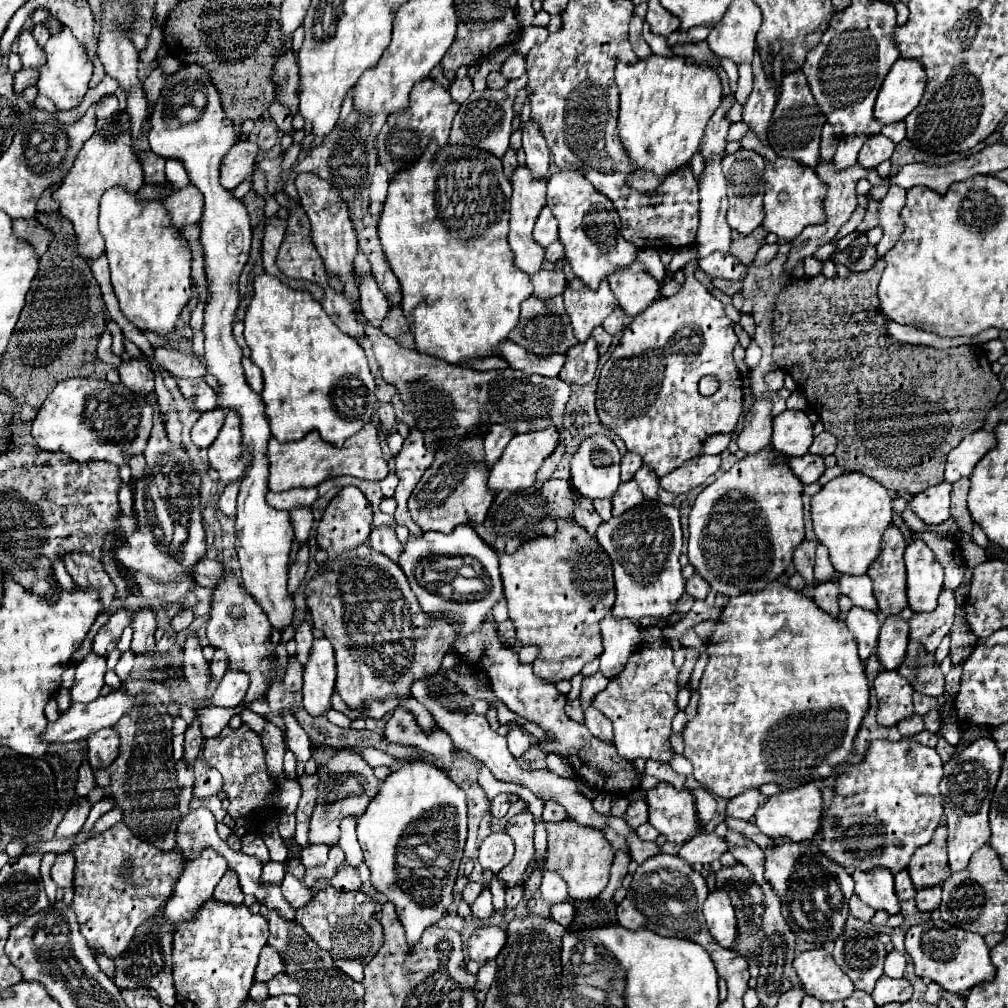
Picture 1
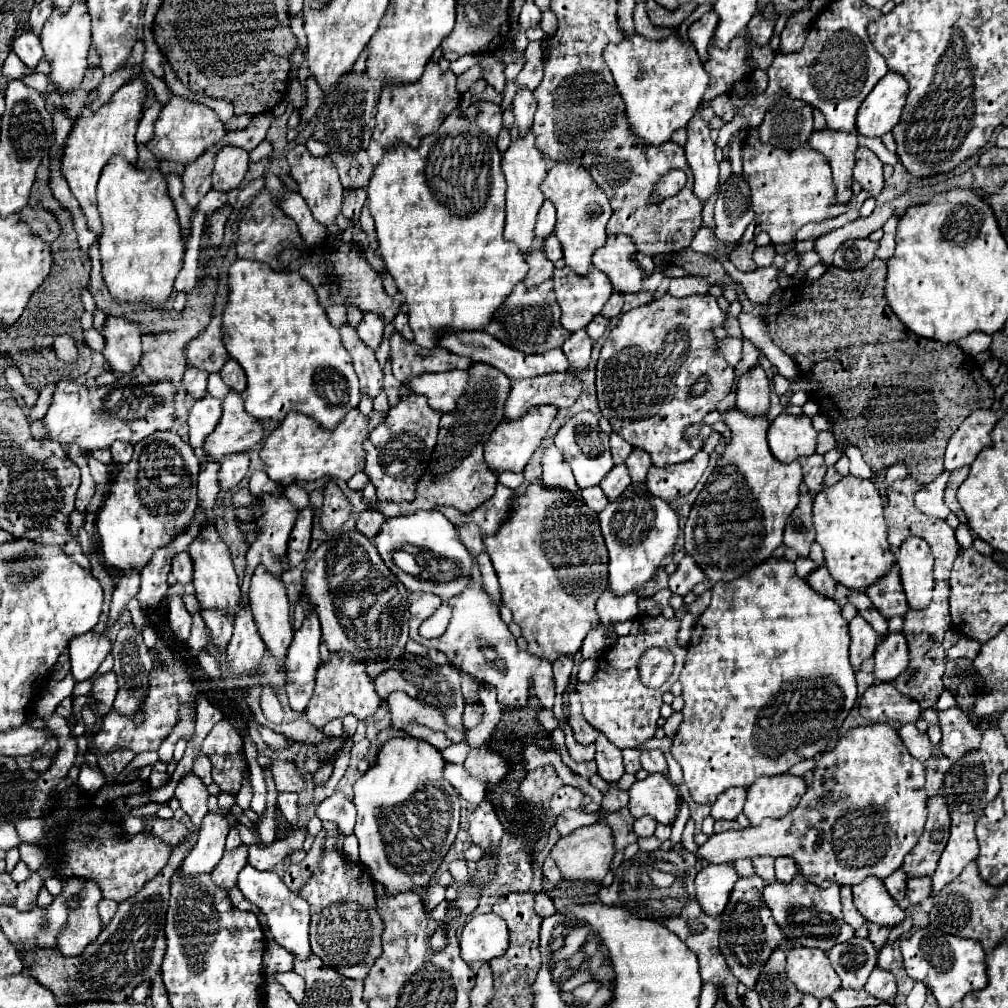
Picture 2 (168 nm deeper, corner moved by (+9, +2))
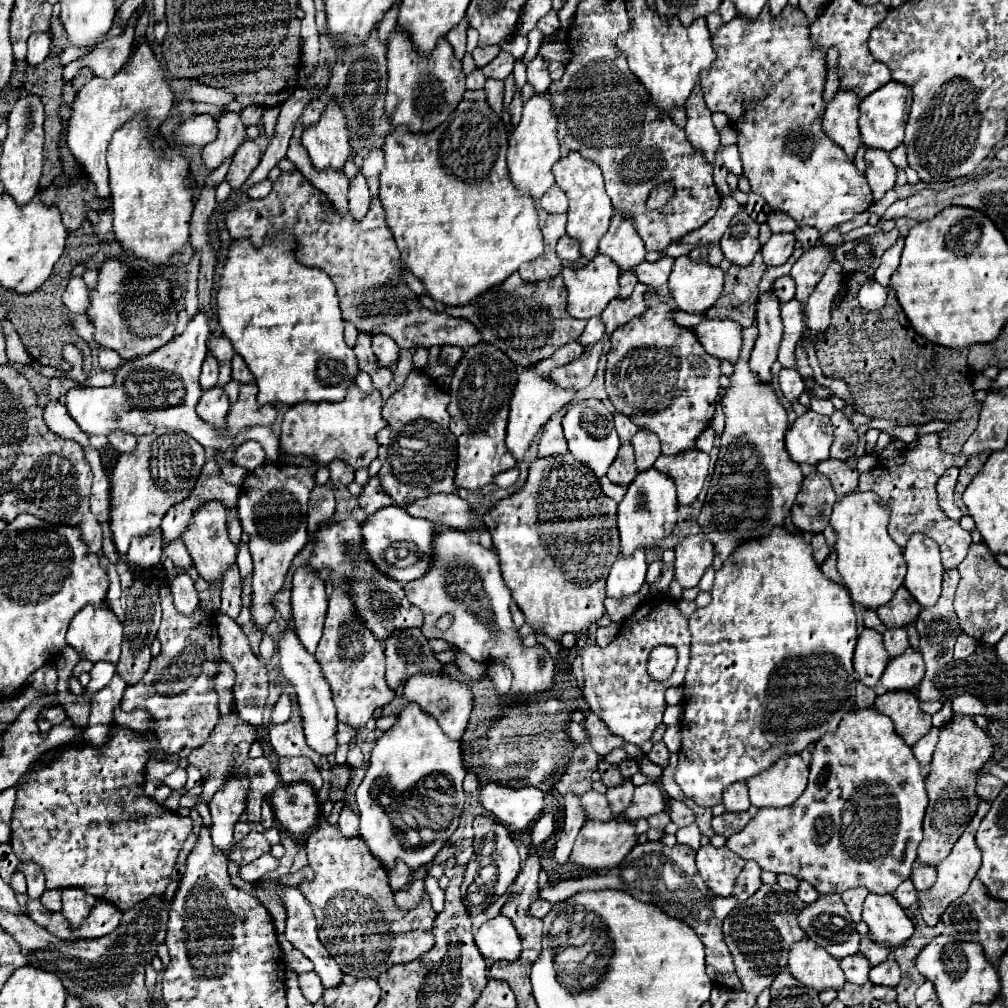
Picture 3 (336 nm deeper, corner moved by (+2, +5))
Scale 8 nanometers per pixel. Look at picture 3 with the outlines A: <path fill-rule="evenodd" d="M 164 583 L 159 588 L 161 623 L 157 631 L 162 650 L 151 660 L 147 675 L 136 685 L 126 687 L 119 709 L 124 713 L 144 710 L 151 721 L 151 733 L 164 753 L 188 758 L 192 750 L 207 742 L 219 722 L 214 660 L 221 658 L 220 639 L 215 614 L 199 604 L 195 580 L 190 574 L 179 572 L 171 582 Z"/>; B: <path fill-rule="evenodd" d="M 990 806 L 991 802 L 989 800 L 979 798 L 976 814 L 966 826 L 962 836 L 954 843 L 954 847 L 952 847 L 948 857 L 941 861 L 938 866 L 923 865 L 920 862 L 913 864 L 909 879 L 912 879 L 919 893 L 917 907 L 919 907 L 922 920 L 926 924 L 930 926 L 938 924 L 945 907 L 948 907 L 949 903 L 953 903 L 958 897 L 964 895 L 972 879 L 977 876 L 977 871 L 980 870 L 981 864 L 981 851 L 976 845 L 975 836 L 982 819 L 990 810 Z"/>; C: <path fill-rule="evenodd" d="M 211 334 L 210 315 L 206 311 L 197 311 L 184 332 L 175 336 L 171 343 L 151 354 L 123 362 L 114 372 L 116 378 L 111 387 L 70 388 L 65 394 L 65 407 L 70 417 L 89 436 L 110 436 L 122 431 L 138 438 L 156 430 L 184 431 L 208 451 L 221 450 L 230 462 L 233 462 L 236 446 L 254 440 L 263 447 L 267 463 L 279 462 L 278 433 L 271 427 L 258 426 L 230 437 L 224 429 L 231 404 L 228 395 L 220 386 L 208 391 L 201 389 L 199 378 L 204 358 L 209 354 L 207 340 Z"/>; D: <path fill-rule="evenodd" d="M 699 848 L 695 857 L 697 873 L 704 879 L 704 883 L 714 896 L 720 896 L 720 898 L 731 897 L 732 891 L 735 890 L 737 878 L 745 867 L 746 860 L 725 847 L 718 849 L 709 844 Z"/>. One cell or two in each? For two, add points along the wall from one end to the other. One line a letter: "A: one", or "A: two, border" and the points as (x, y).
A: two, border (170, 582), (169, 589), (173, 606), (181, 614), (190, 614), (199, 604)
B: two, border (935, 866), (935, 881), (919, 894)
C: two, border (203, 391), (197, 401), (195, 412), (218, 432), (223, 429)
D: one

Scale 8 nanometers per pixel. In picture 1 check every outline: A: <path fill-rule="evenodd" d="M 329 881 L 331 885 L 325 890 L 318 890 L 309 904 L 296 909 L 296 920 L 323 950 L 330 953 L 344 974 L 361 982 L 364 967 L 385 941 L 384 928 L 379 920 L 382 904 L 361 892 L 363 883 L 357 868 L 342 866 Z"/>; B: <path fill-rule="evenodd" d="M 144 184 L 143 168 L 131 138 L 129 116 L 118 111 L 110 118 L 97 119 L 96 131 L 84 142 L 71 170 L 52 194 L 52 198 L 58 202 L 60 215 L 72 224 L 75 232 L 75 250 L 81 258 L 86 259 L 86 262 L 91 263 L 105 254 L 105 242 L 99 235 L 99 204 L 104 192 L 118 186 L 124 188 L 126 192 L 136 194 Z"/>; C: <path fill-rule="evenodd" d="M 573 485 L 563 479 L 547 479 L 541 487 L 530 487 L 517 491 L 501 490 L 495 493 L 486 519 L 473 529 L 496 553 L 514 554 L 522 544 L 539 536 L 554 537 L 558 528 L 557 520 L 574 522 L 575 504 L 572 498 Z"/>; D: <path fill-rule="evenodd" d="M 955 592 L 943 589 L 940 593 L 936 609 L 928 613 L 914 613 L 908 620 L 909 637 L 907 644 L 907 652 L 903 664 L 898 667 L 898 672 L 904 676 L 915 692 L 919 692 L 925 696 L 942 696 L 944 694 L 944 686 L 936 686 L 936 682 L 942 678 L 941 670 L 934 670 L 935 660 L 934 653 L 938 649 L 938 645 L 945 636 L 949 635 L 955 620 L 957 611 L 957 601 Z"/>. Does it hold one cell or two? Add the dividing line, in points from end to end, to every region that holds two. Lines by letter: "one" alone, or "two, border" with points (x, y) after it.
A: two, border (331, 885), (344, 891), (351, 889), (359, 890)
B: one
C: one
D: one

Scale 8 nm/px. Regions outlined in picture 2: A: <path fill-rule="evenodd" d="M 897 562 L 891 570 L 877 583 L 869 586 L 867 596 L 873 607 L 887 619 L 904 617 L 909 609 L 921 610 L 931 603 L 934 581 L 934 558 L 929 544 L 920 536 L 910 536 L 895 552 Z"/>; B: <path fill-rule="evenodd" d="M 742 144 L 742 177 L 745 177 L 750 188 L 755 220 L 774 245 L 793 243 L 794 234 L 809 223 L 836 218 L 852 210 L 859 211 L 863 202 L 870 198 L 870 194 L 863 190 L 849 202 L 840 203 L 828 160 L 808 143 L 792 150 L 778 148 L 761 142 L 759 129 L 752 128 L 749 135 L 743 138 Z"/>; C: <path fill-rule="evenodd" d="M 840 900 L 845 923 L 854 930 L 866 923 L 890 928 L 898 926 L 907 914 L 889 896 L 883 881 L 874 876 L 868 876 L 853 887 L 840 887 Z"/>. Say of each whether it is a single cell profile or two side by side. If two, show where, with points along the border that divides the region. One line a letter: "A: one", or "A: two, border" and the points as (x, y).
A: two, border (896, 564), (898, 565), (902, 591), (910, 608)
B: one
C: two, border (852, 887), (852, 902), (866, 922)

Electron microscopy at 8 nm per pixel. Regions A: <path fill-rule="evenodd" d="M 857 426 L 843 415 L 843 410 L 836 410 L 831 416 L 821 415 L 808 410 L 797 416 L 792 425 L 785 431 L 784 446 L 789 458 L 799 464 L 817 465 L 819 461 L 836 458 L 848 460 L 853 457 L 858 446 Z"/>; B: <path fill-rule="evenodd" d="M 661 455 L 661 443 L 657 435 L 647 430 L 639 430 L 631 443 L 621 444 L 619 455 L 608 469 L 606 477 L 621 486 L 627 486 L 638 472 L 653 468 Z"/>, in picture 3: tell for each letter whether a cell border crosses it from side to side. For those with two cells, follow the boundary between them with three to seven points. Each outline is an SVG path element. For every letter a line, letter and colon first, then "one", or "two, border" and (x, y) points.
A: two, border (830, 416), (833, 438), (828, 452), (829, 457)
B: two, border (631, 443), (634, 465), (639, 471)

